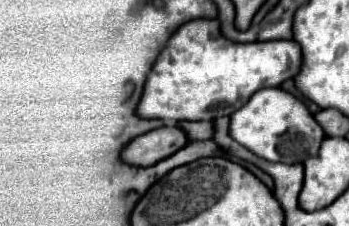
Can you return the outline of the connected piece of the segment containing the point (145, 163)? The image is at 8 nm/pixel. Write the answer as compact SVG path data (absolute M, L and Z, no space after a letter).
M160 127L150 133L144 133L136 139L132 139L122 149L122 161L132 167L150 167L166 157L170 157L174 151L182 149L188 143L184 131L178 127Z

